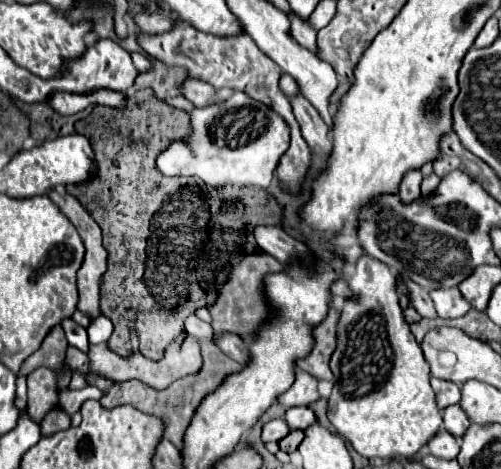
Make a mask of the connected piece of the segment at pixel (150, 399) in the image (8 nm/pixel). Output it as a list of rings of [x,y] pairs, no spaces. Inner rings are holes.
[[[191,315],[185,323],[185,329],[187,333],[195,335],[199,341],[201,341],[201,347],[203,347],[203,369],[197,373],[197,375],[191,375],[191,377],[183,377],[175,383],[171,383],[167,389],[163,391],[157,391],[141,381],[137,381],[137,409],[139,411],[145,411],[149,415],[157,415],[157,417],[163,417],[165,419],[165,431],[169,433],[171,431],[171,443],[177,445],[177,449],[181,451],[183,449],[183,437],[185,437],[185,429],[189,427],[191,419],[193,419],[193,413],[197,411],[197,405],[201,405],[203,401],[203,395],[209,395],[213,393],[213,389],[217,389],[221,385],[221,381],[225,381],[225,377],[241,371],[243,367],[225,357],[225,353],[221,353],[221,349],[217,349],[213,343],[211,343],[211,335],[213,335],[213,329],[209,323],[197,319],[195,315]]]

